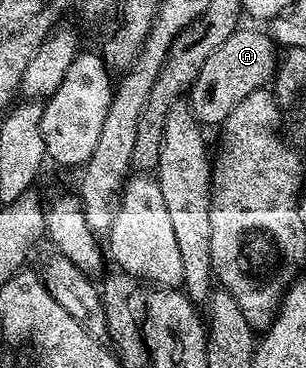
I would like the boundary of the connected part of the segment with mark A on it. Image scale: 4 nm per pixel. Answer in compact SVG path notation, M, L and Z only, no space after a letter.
M240 26L205 60L194 80L187 102L202 125L222 125L238 102L266 87L278 68L279 48L266 31Z

